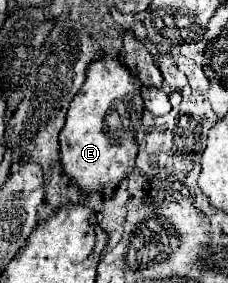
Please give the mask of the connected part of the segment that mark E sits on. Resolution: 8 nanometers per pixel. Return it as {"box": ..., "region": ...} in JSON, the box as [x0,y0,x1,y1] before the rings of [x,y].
{"box":[60,58,144,192],"region":[[[98,58],[94,60],[86,70],[86,82],[82,84],[80,92],[74,96],[66,124],[60,132],[60,160],[64,164],[64,174],[76,182],[84,192],[88,190],[104,190],[106,186],[116,188],[132,170],[134,170],[134,158],[138,154],[138,142],[136,132],[142,120],[144,102],[140,96],[140,80],[132,76],[132,72],[116,58]]]}

